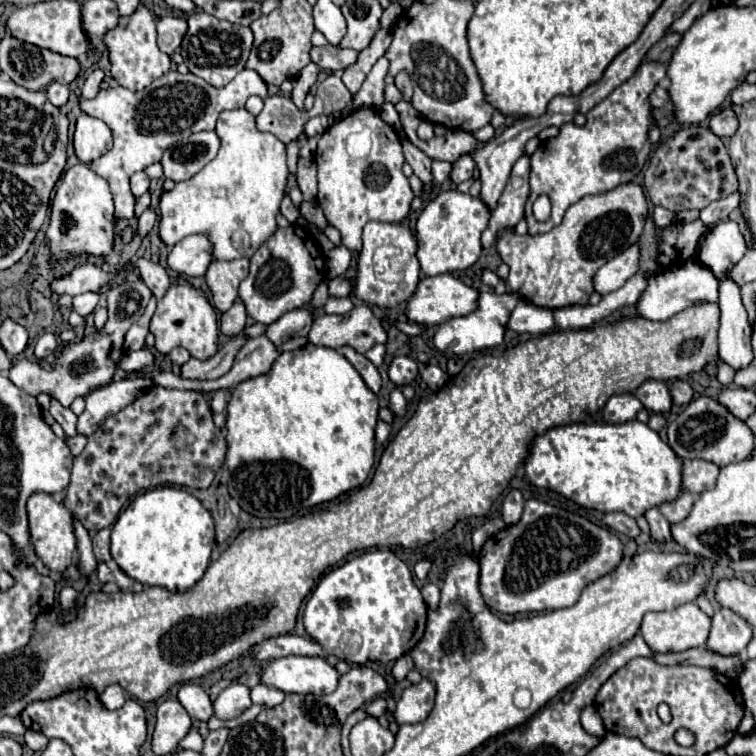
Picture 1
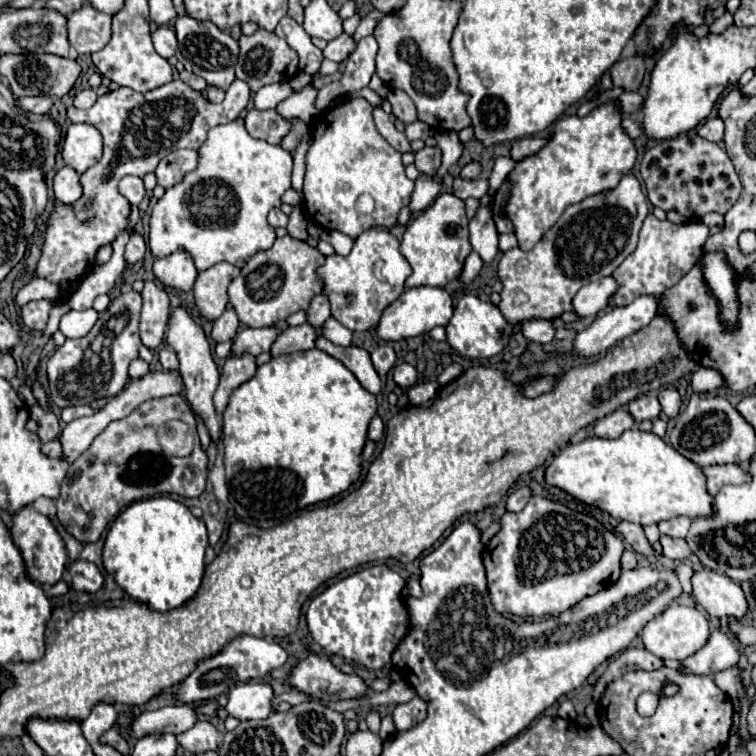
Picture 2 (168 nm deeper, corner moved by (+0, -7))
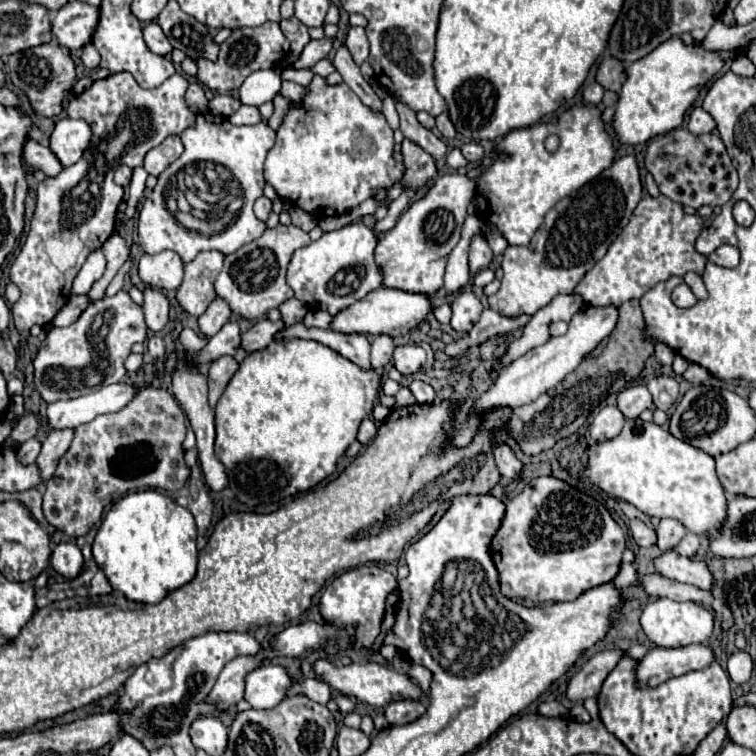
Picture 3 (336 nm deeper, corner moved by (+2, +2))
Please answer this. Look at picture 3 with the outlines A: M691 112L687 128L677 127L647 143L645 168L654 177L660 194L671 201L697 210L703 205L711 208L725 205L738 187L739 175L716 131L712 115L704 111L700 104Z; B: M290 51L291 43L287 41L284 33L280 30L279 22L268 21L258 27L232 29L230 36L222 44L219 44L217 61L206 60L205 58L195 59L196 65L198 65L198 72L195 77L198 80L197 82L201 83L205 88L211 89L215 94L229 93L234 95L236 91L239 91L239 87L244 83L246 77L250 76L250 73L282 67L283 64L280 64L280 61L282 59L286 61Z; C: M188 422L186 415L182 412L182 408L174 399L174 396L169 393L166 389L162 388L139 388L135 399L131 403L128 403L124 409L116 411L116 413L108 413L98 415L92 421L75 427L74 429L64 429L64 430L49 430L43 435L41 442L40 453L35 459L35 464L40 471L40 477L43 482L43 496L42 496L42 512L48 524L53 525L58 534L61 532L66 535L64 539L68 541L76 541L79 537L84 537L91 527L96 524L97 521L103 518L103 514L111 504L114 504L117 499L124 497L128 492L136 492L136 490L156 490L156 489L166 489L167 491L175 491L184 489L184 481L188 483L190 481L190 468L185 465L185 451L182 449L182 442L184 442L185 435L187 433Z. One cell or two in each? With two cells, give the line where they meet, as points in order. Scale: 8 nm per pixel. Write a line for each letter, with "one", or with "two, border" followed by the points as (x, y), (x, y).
A: two, border (686, 128), (694, 134), (715, 131)
B: one
C: two, border (73, 429), (68, 448), (59, 457), (53, 474), (44, 485)

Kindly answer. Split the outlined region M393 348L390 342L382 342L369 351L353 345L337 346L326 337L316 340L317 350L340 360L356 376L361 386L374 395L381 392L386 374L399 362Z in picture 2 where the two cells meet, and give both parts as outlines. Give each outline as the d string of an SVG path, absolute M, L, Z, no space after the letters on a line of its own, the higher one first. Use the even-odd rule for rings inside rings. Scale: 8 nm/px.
M320 337L316 340L316 349L340 360L368 392L374 395L381 392L383 381L371 362L369 350L353 345L337 346L337 344L327 340L326 337Z
M382 342L375 349L370 351L371 362L382 381L385 380L386 374L399 362L393 348L390 342Z

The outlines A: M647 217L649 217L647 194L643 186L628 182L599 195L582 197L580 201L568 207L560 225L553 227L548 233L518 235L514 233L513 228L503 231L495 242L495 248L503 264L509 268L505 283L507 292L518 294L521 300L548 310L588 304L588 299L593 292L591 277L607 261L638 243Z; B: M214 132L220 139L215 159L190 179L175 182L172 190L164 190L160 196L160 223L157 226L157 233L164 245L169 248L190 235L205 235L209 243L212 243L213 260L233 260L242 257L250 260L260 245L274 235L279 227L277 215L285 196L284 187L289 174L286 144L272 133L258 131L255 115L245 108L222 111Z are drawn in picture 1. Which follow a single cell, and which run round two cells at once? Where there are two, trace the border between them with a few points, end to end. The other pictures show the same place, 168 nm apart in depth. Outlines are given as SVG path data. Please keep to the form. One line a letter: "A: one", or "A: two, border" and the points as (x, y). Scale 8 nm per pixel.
A: one
B: one

